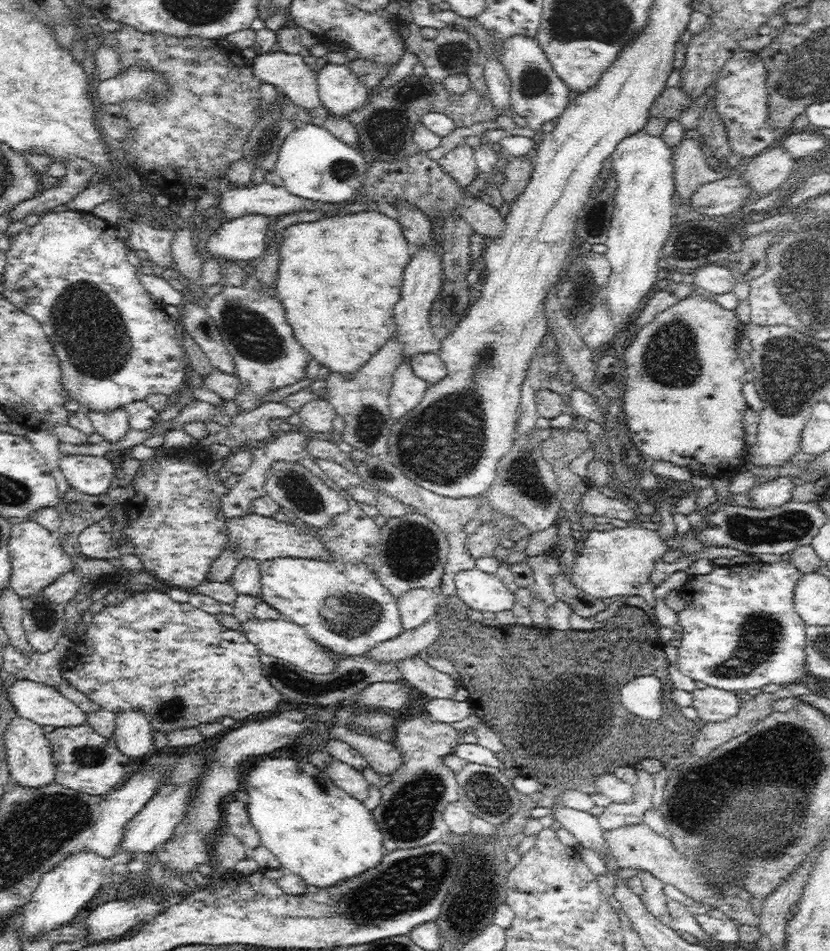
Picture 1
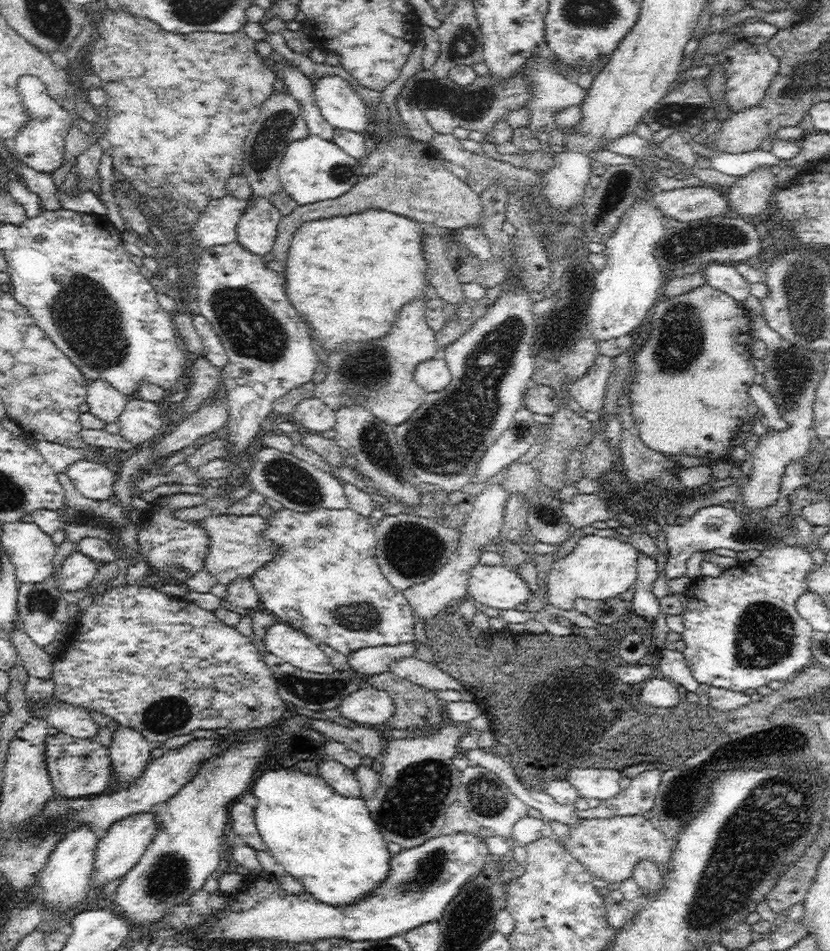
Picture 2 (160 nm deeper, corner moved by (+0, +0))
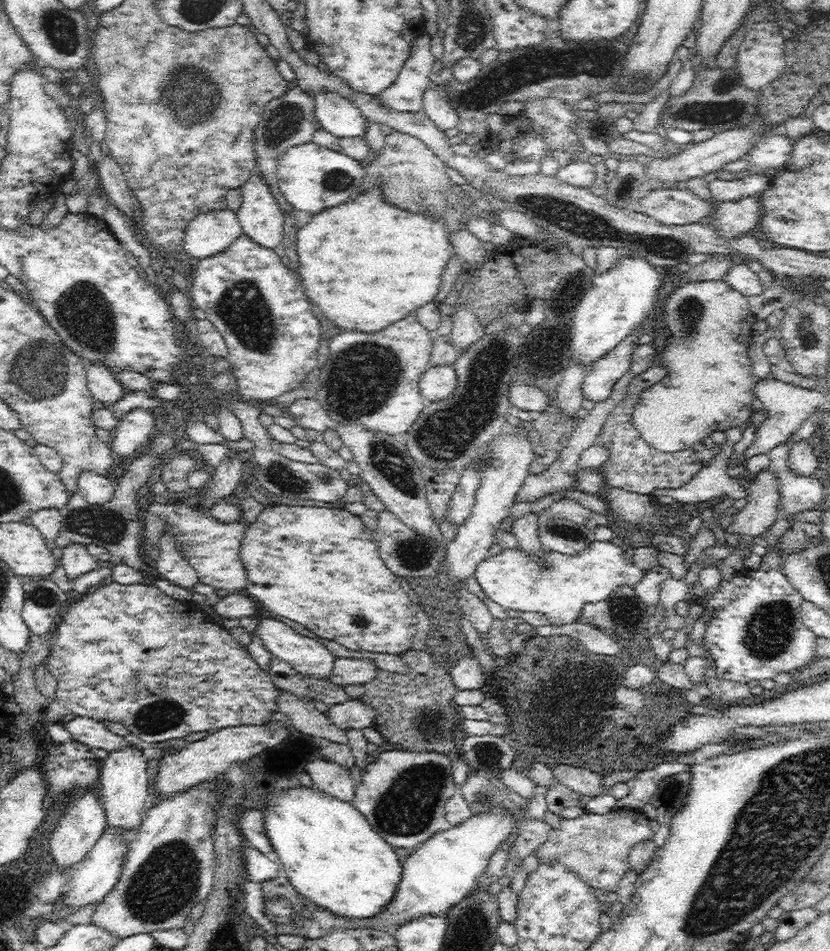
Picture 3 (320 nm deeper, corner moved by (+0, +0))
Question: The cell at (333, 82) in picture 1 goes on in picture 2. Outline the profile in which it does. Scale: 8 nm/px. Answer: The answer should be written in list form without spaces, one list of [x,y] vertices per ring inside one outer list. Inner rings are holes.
[[[342,77],[320,78],[315,85],[314,96],[324,120],[334,128],[364,134],[369,127],[365,102]]]

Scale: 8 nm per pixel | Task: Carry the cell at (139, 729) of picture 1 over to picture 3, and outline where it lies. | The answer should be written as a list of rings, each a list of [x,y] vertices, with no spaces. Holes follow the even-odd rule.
[[[128,744],[120,750],[109,752],[108,757],[101,761],[97,788],[104,798],[103,808],[107,825],[112,829],[136,832],[143,824],[142,810],[144,810],[151,792],[148,791],[147,760],[144,758],[142,750],[137,748],[138,746]]]

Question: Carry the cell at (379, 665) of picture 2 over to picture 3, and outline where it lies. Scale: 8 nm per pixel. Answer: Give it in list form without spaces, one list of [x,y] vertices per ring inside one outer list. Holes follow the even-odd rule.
[[[335,657],[332,674],[327,679],[334,684],[369,684],[375,677],[377,666],[369,658]]]

